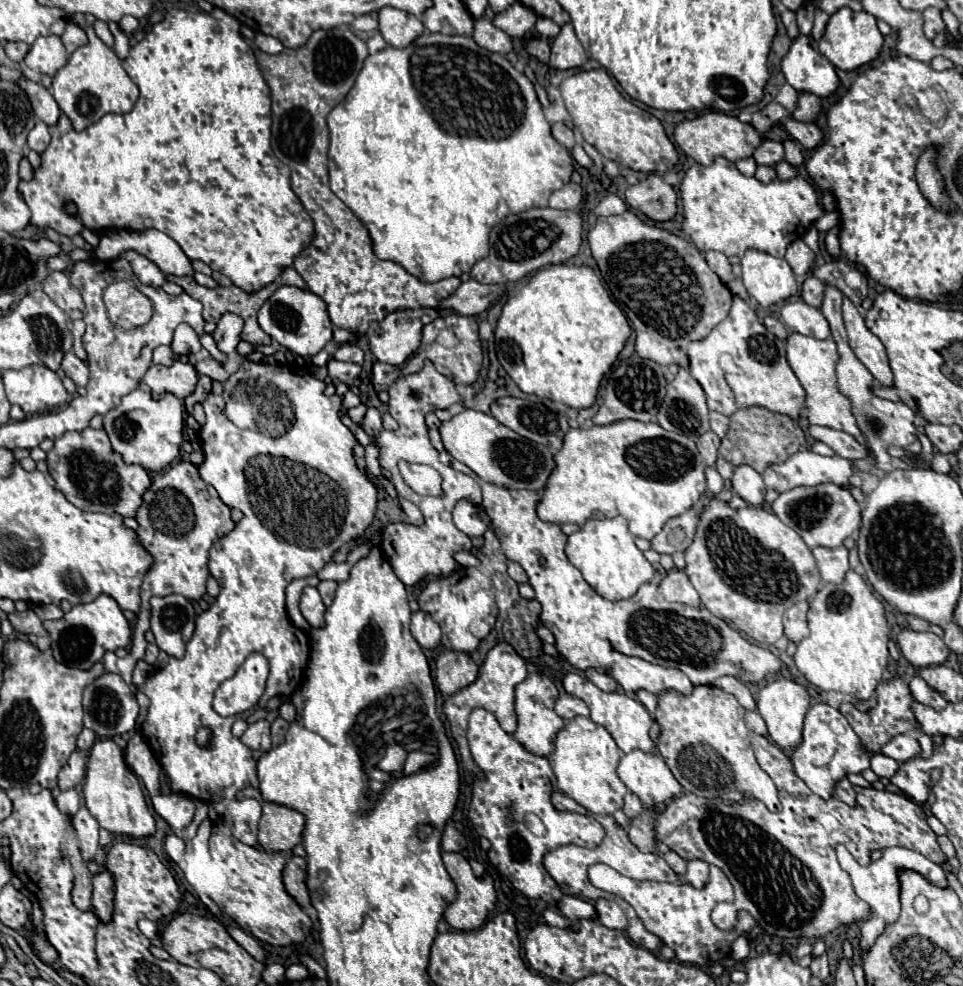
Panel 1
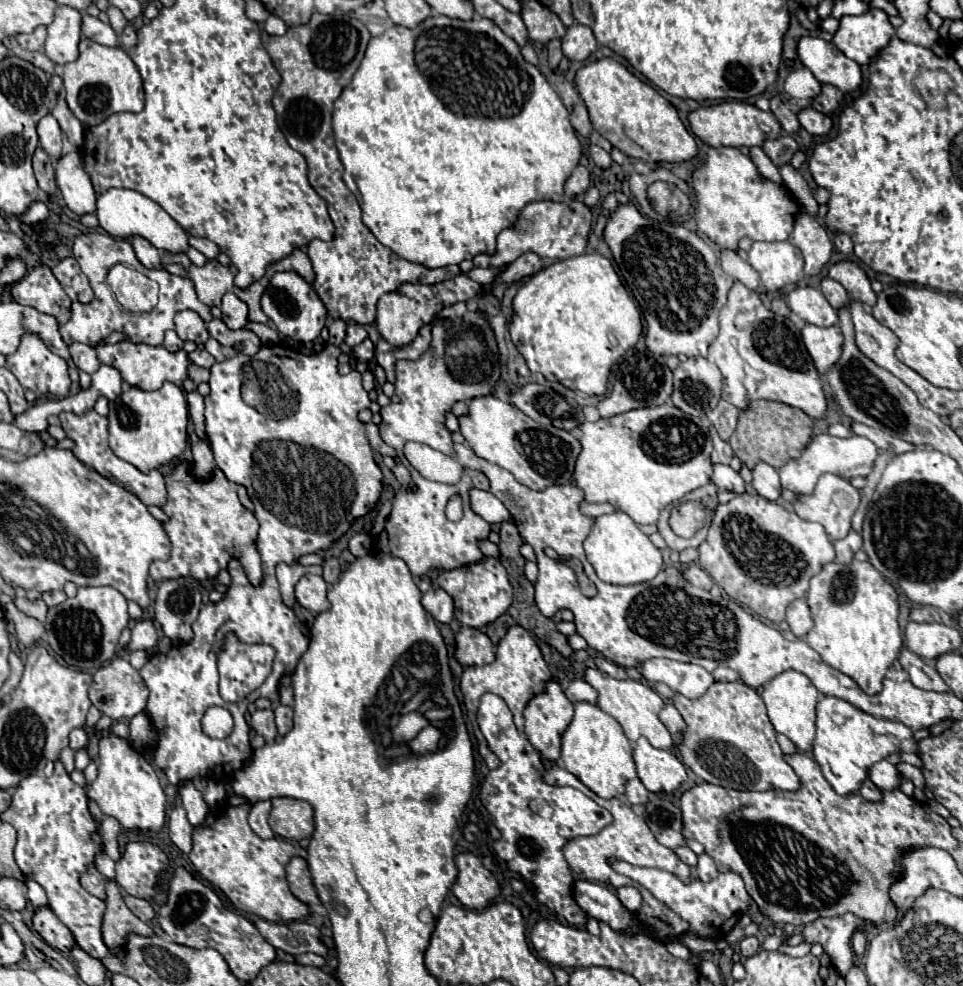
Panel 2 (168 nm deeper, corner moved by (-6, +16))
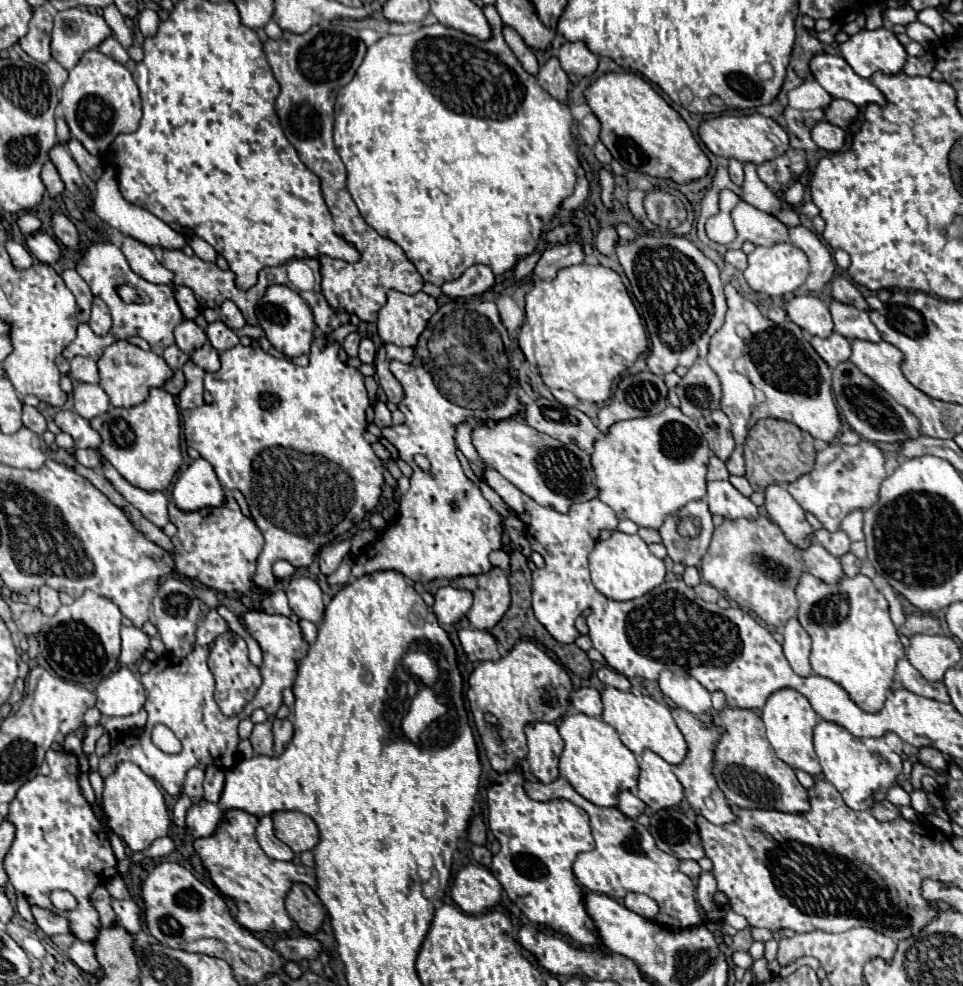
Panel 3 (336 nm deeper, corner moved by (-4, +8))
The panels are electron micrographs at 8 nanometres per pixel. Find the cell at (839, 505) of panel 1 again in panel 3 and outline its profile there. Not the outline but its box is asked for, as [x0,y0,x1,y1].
[813,528,851,556]

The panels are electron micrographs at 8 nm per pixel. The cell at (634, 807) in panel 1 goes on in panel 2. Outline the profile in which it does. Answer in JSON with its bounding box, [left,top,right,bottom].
[625,778,649,804]

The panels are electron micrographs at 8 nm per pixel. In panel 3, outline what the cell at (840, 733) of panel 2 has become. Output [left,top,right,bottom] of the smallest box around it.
[813,720,903,810]

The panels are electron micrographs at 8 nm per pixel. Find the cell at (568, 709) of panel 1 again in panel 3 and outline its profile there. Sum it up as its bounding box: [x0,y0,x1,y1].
[571,688,601,716]

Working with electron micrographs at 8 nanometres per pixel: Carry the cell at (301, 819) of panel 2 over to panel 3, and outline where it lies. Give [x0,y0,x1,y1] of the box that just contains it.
[273,812,319,854]

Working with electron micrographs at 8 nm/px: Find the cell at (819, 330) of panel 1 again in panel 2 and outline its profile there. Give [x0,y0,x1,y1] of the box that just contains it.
[787,286,837,326]

